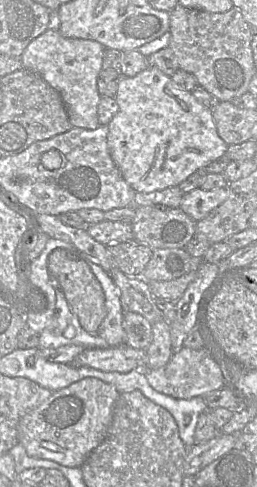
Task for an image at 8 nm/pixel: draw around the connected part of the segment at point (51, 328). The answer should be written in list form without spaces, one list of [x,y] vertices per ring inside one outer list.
[[[58,285],[55,286],[55,292],[55,313],[39,334],[39,348],[59,348],[71,344],[96,349],[109,347],[98,334],[90,334],[82,328]]]

